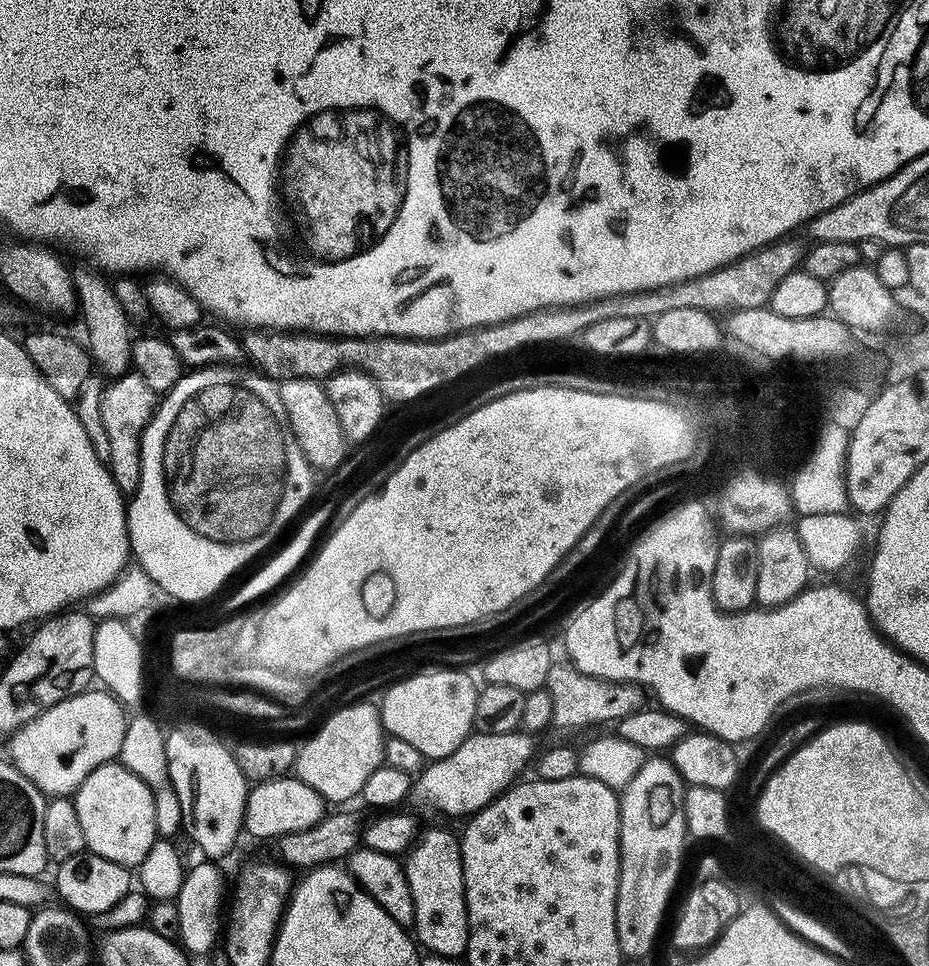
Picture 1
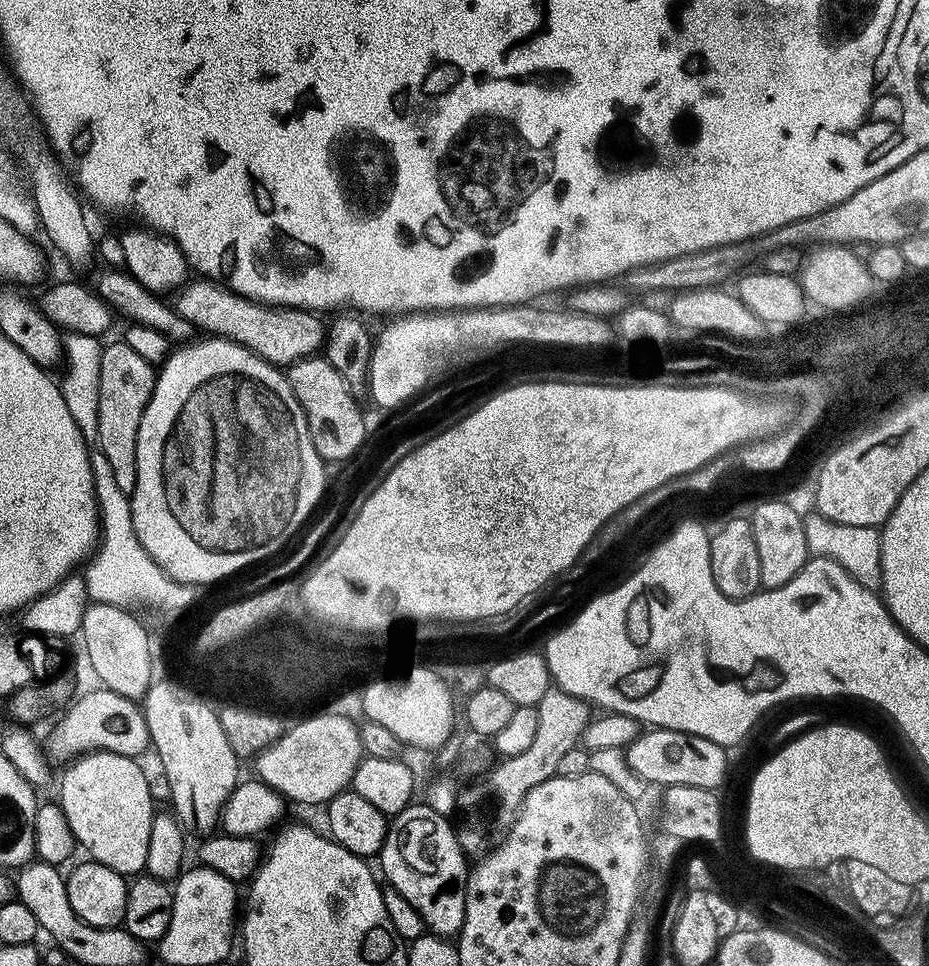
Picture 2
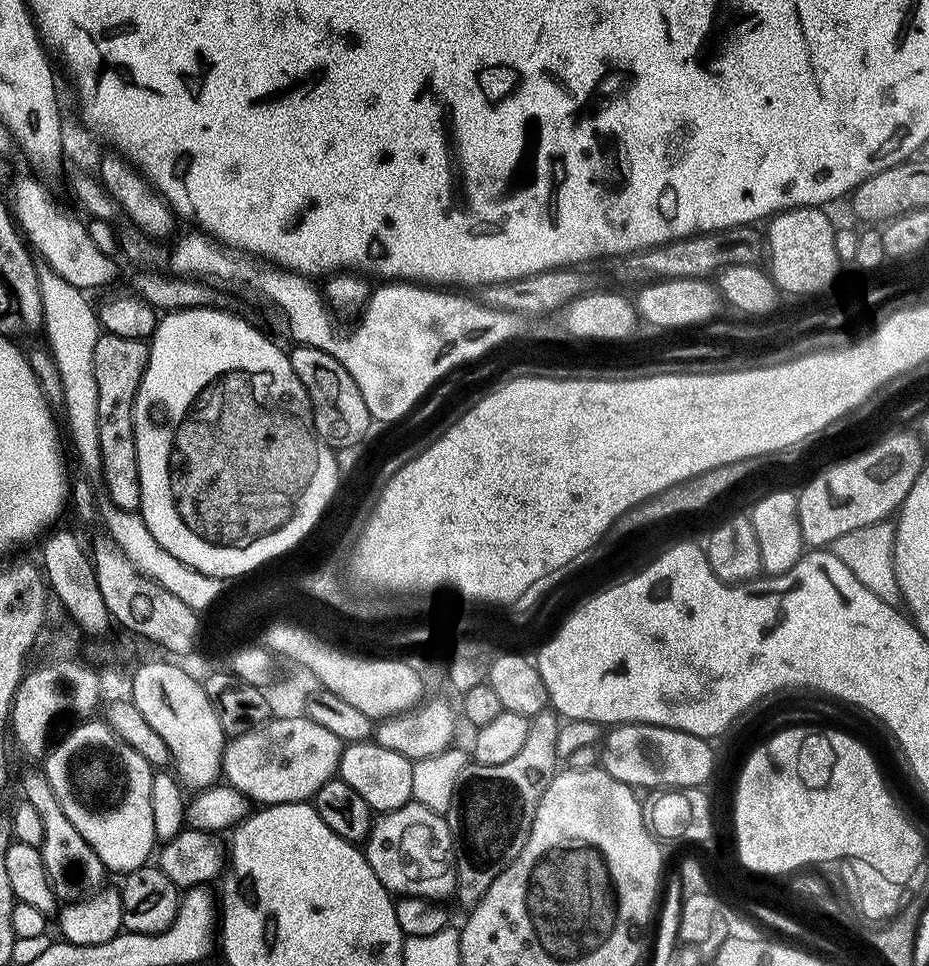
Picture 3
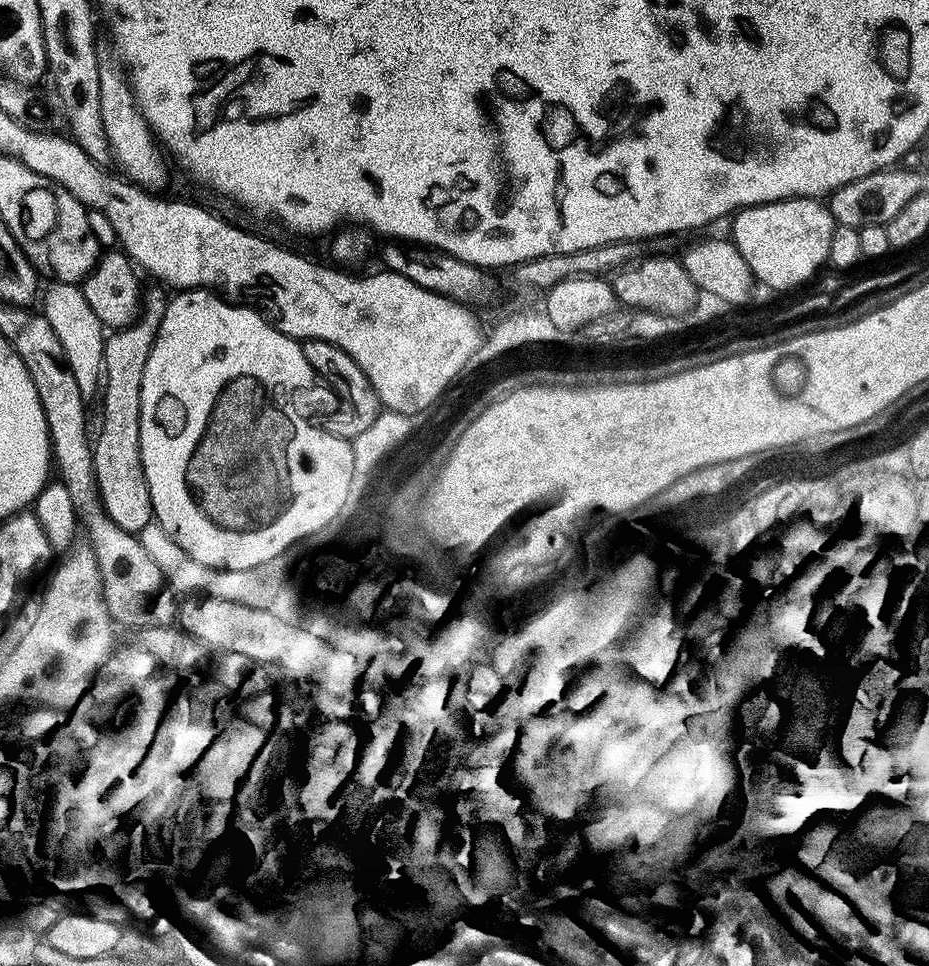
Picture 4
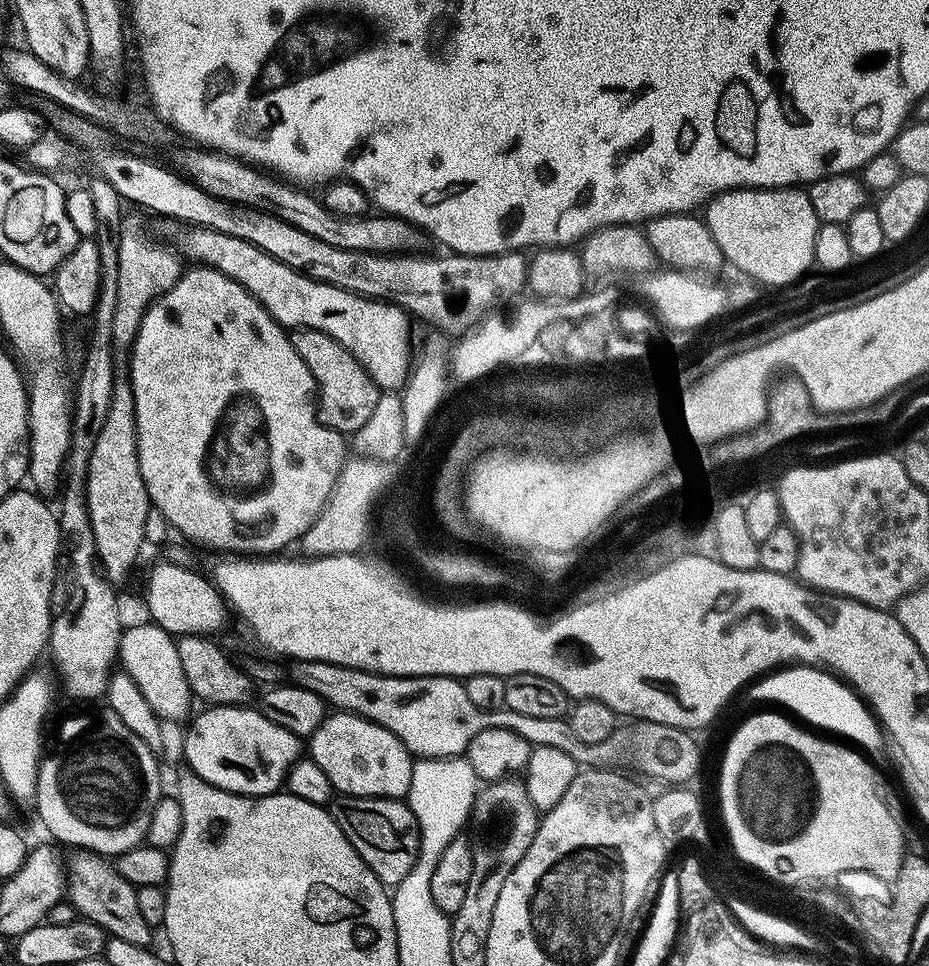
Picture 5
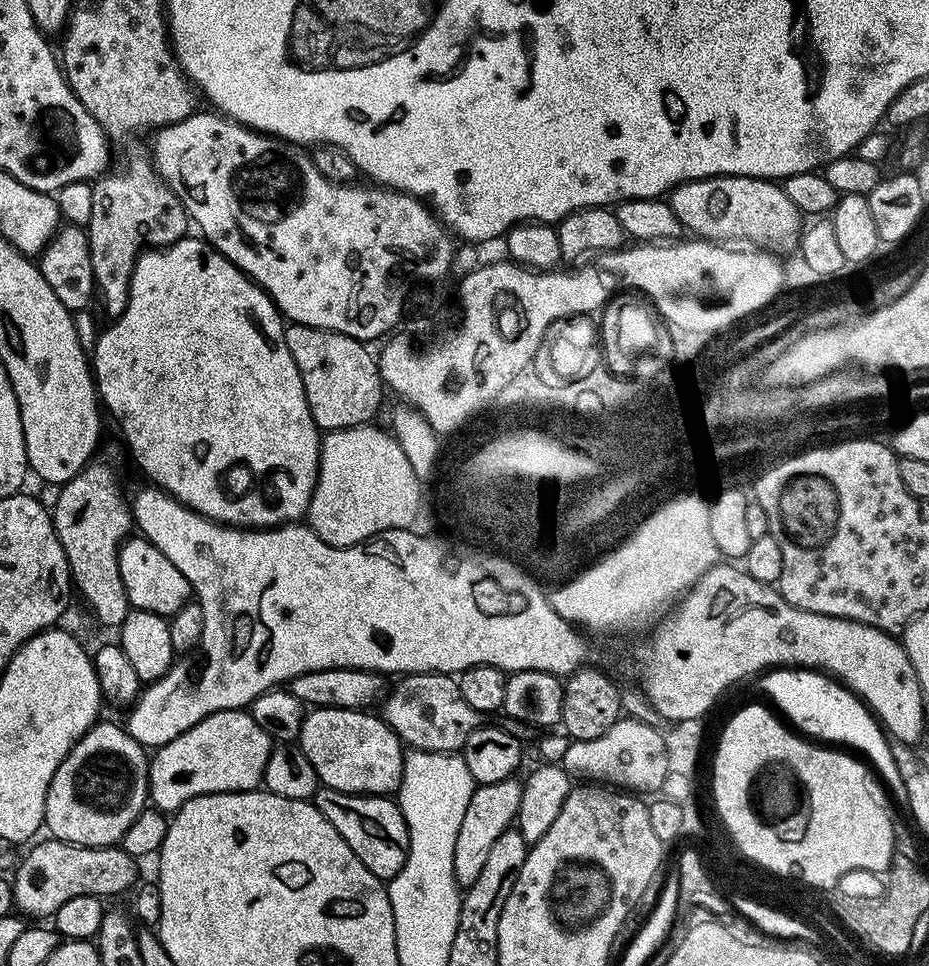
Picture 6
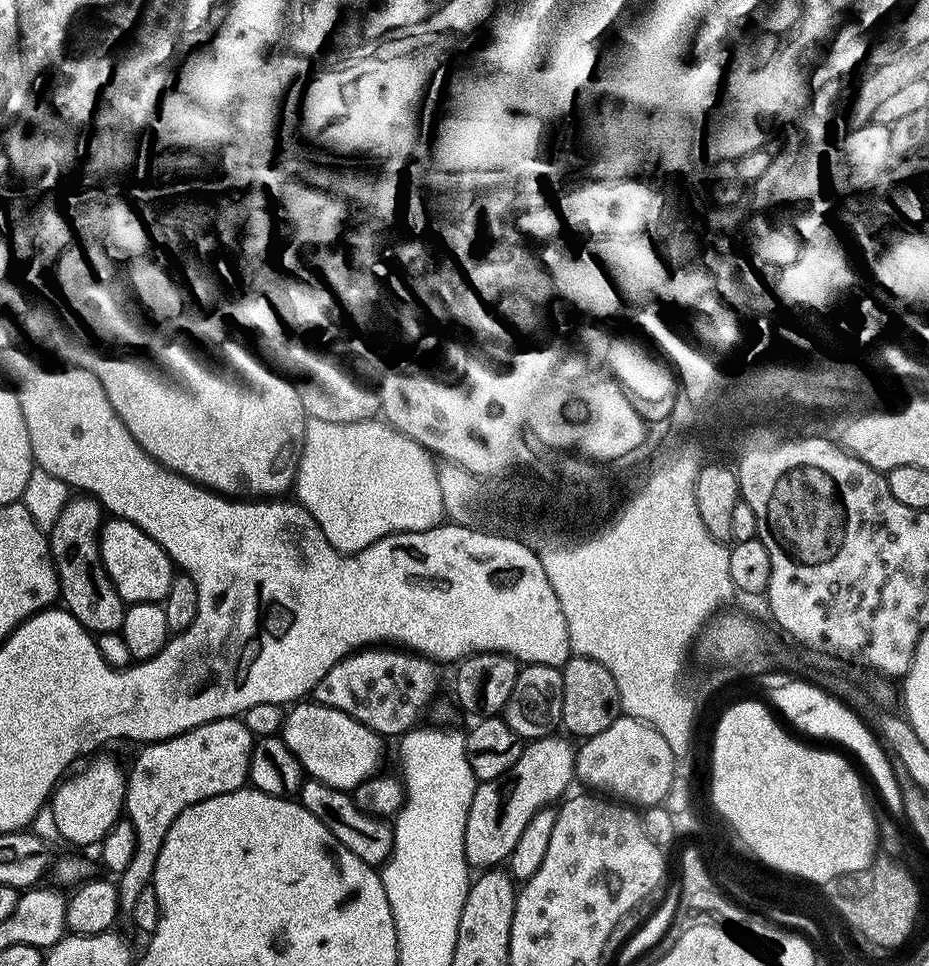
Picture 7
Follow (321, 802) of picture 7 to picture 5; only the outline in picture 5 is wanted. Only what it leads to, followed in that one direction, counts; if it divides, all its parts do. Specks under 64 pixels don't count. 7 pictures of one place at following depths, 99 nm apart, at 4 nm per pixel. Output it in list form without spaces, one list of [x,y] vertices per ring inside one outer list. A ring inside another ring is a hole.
[[[340,794],[331,801],[330,811],[342,834],[346,834],[350,846],[358,850],[362,862],[374,870],[374,874],[385,886],[395,886],[404,881],[420,852],[420,828],[411,808],[403,799]]]

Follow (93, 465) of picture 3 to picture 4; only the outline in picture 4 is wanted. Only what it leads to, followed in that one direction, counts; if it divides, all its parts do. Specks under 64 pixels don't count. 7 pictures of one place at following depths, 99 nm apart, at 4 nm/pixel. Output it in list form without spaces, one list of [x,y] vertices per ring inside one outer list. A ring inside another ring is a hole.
[[[59,282],[51,286],[53,288],[44,296],[42,315],[50,322],[54,334],[58,334],[58,342],[62,346],[74,382],[78,382],[78,390],[85,398],[92,398],[92,395],[95,397],[102,380],[105,329],[94,314],[94,310],[90,310],[90,304],[86,302],[79,287]]]

